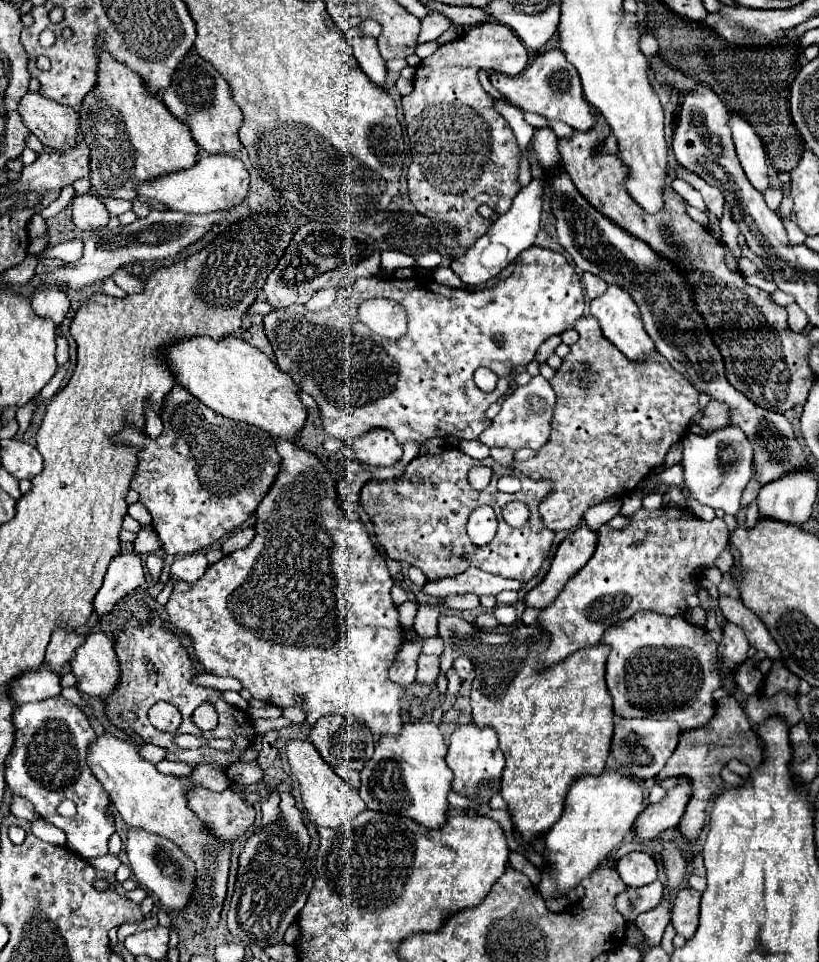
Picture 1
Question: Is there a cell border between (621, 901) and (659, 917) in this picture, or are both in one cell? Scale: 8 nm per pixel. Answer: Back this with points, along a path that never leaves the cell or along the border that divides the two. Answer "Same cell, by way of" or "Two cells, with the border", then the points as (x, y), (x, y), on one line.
Two cells, with the border (634, 923), (635, 919), (641, 913), (647, 912), (649, 911), (649, 909), (654, 909), (662, 901)

